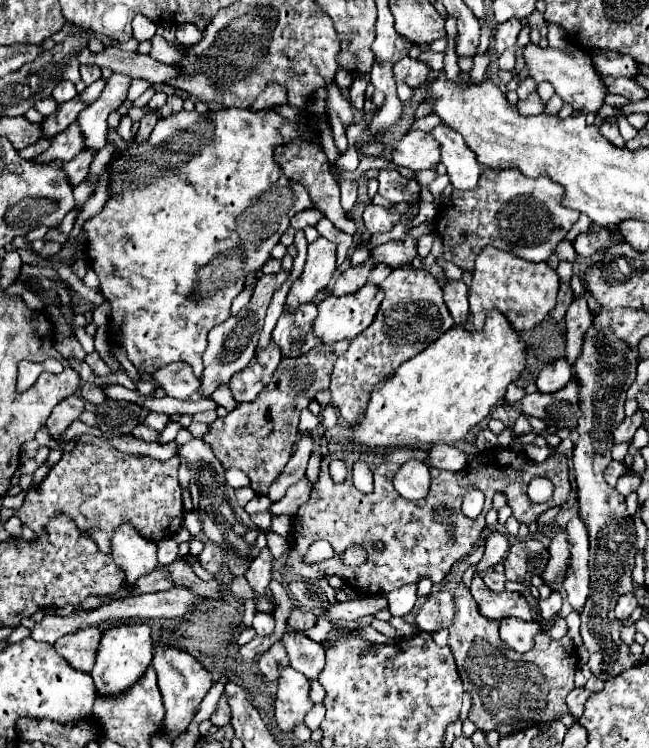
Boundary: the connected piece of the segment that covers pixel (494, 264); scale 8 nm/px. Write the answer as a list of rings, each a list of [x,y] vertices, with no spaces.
[[[492,245],[484,247],[476,259],[476,269],[470,285],[470,313],[474,317],[474,327],[484,329],[488,311],[498,309],[510,321],[514,331],[534,329],[544,321],[544,317],[556,307],[558,293],[558,275],[548,263],[530,263],[512,253],[500,251]]]

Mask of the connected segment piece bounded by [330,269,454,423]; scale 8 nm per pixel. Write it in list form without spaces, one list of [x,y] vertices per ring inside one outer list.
[[[394,269],[382,283],[382,291],[384,301],[374,323],[350,343],[348,351],[338,357],[332,369],[332,403],[346,419],[346,423],[354,423],[360,417],[376,383],[392,375],[400,367],[400,363],[418,355],[454,327],[452,315],[444,303],[444,291],[428,271]]]

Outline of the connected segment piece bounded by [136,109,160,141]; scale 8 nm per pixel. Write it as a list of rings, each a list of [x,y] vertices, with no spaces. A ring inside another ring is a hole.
[[[158,109],[148,111],[148,113],[140,119],[140,129],[138,129],[138,133],[136,133],[136,141],[146,141],[148,135],[150,135],[150,131],[152,131],[154,125],[158,123],[158,119],[160,119]]]

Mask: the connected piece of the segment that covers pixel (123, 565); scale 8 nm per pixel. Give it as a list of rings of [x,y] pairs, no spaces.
[[[122,525],[110,539],[114,563],[124,571],[124,583],[134,585],[142,575],[152,573],[158,567],[156,543],[132,531],[130,525]]]

